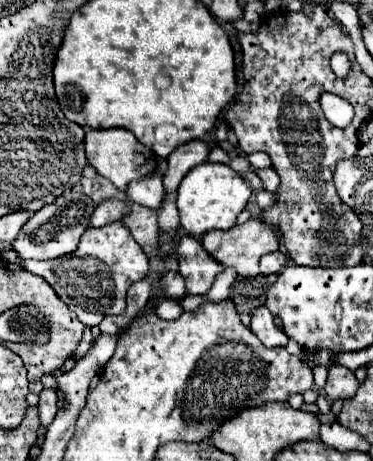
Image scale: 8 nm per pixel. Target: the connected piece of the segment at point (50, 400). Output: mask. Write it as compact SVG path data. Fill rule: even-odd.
M45 388L39 394L39 406L37 406L37 410L39 410L39 420L41 420L41 424L45 428L53 422L55 414L57 414L57 402L59 402L59 398L57 398L55 390L47 390Z

